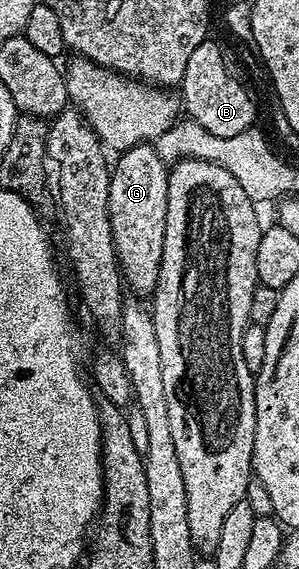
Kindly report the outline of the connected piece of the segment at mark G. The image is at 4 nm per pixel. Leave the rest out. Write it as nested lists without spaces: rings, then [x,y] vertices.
[[[155,144],[135,145],[123,150],[110,169],[108,179],[108,218],[112,224],[112,242],[116,244],[116,260],[120,263],[127,288],[133,294],[151,295],[156,292],[158,271],[162,267],[162,243],[166,235],[169,166],[161,159]]]

